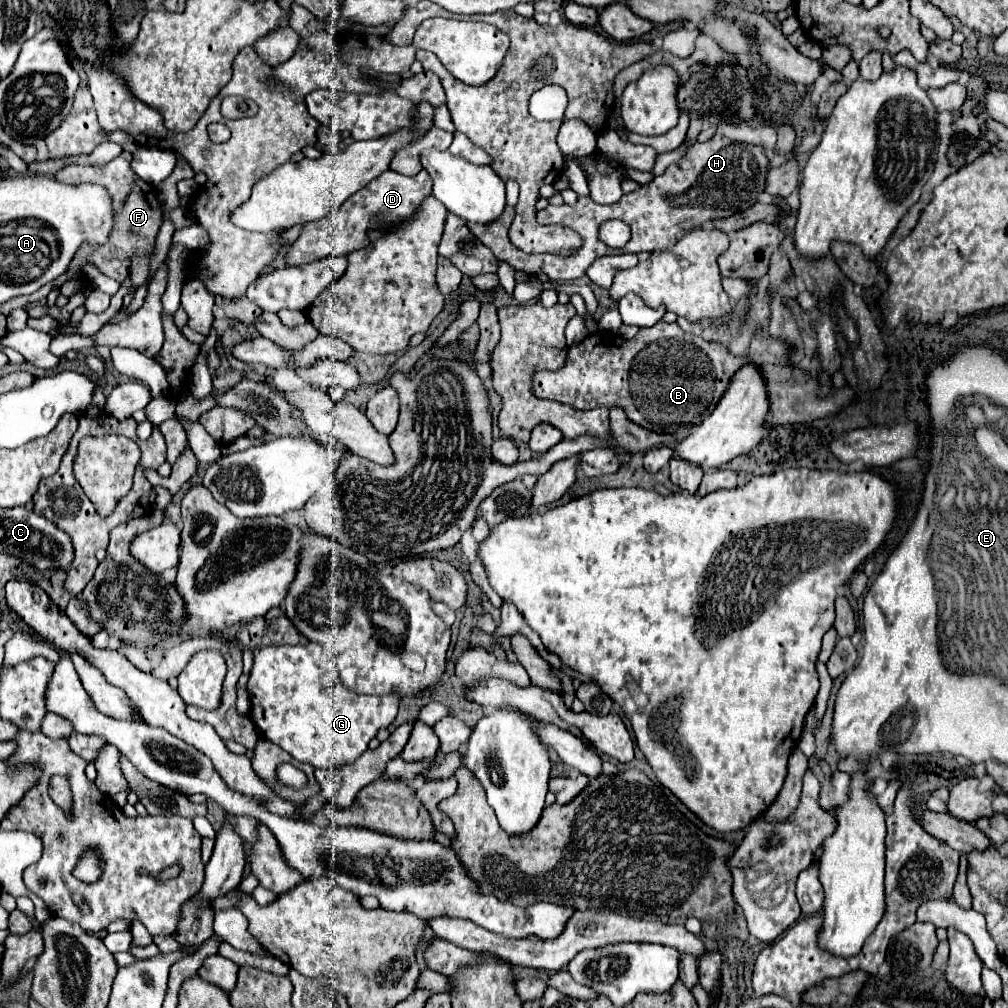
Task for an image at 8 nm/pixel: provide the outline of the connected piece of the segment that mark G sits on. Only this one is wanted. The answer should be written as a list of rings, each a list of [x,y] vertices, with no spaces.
[[[314,642],[306,646],[268,646],[258,650],[254,654],[254,666],[248,678],[248,696],[250,718],[254,720],[260,736],[278,744],[296,760],[308,762],[316,768],[338,768],[344,764],[354,764],[354,760],[368,748],[368,742],[376,736],[378,728],[392,724],[398,712],[396,694],[370,696],[344,688],[336,672],[334,654]]]

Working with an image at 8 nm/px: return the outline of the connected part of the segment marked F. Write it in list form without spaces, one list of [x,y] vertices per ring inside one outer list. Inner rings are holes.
[[[122,152],[118,158],[108,162],[104,168],[88,168],[88,166],[84,168],[84,166],[72,164],[72,166],[66,166],[60,172],[56,172],[56,180],[64,182],[64,184],[84,184],[84,182],[102,184],[110,192],[110,200],[114,204],[114,228],[110,232],[110,240],[106,240],[106,244],[100,244],[98,248],[86,244],[86,248],[82,248],[76,254],[76,258],[72,262],[72,272],[80,270],[80,264],[84,260],[92,260],[100,272],[104,272],[106,276],[110,276],[118,282],[124,282],[128,276],[130,256],[136,252],[146,254],[154,246],[156,234],[162,224],[162,212],[158,206],[156,188],[146,184],[138,176],[134,176],[134,172],[130,168],[130,160],[132,160],[132,154]]]

